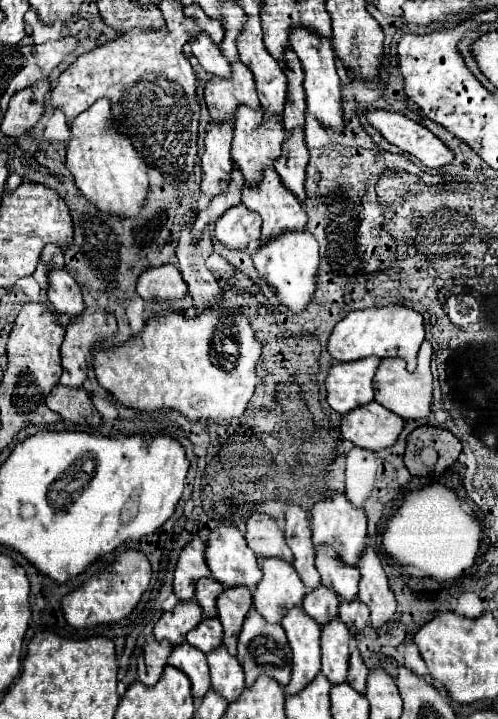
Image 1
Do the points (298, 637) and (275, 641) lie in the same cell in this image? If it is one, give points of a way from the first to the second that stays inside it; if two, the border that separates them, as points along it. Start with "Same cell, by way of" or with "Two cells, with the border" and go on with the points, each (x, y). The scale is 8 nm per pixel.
Two cells, with the border (280, 623), (286, 631), (292, 651), (292, 675), (289, 684), (284, 688)

